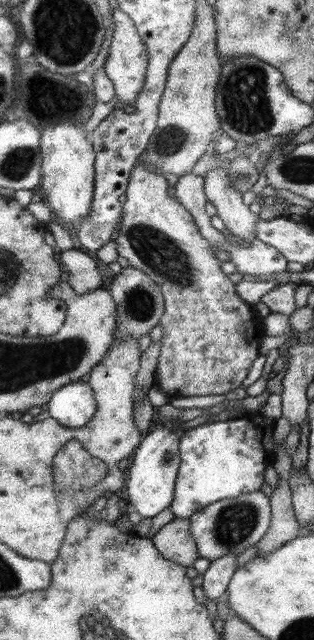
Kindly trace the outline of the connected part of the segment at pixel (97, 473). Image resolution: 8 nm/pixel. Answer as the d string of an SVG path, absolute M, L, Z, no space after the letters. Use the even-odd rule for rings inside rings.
M69 440L52 460L54 489L78 492L97 486L108 473L108 466L89 454L77 440Z

